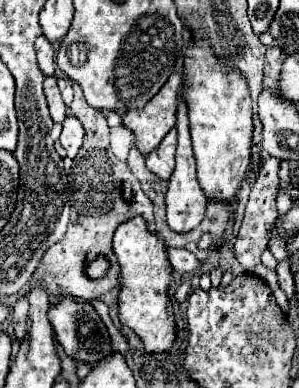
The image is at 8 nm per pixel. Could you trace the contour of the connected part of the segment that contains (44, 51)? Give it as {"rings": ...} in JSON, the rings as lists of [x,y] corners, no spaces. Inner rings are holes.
{"rings":[[[38,36],[34,48],[36,48],[36,54],[38,54],[38,66],[44,72],[44,76],[54,74],[54,50],[52,50],[52,44],[44,36]]]}

